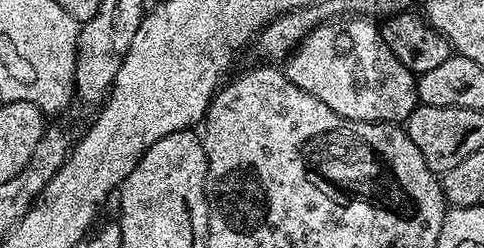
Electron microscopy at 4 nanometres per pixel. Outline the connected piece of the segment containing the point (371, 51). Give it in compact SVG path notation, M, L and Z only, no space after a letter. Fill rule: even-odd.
M342 16L337 20L322 22L299 46L284 63L284 73L296 88L316 96L332 112L357 122L389 122L391 124L405 123L415 106L419 105L416 75L384 44L381 29L373 26L366 16Z

